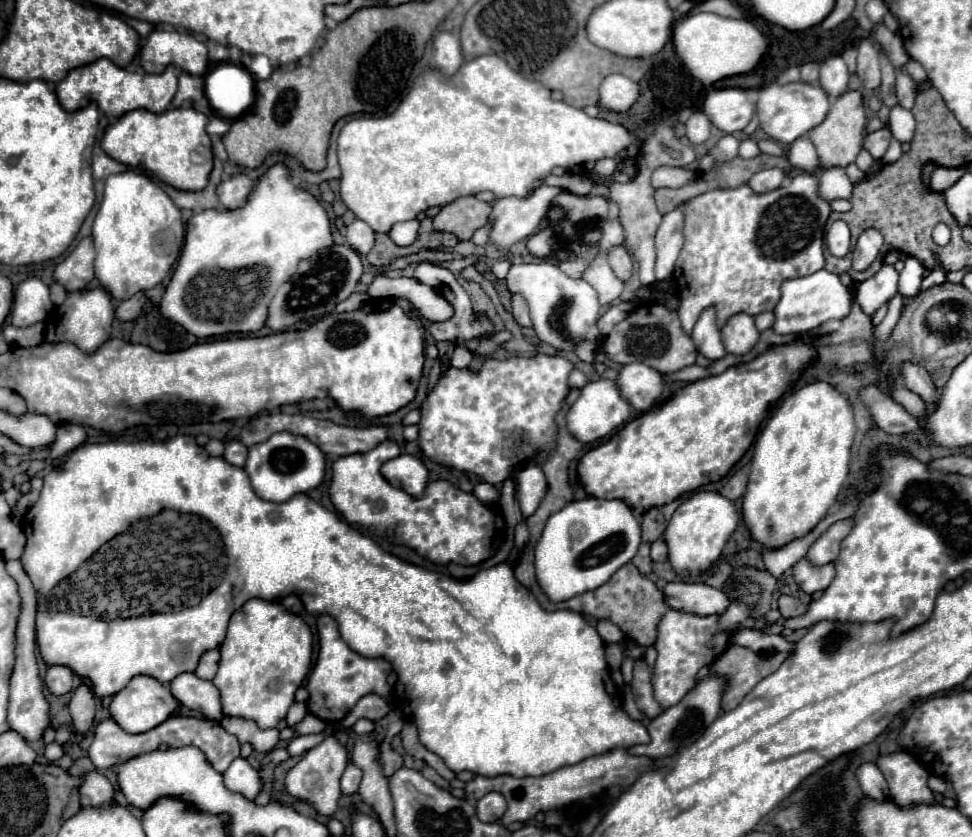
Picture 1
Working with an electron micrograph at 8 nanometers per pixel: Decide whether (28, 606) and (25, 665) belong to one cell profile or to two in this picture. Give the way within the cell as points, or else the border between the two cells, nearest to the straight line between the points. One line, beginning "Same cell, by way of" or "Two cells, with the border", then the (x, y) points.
Same cell, by way of (26, 636)

